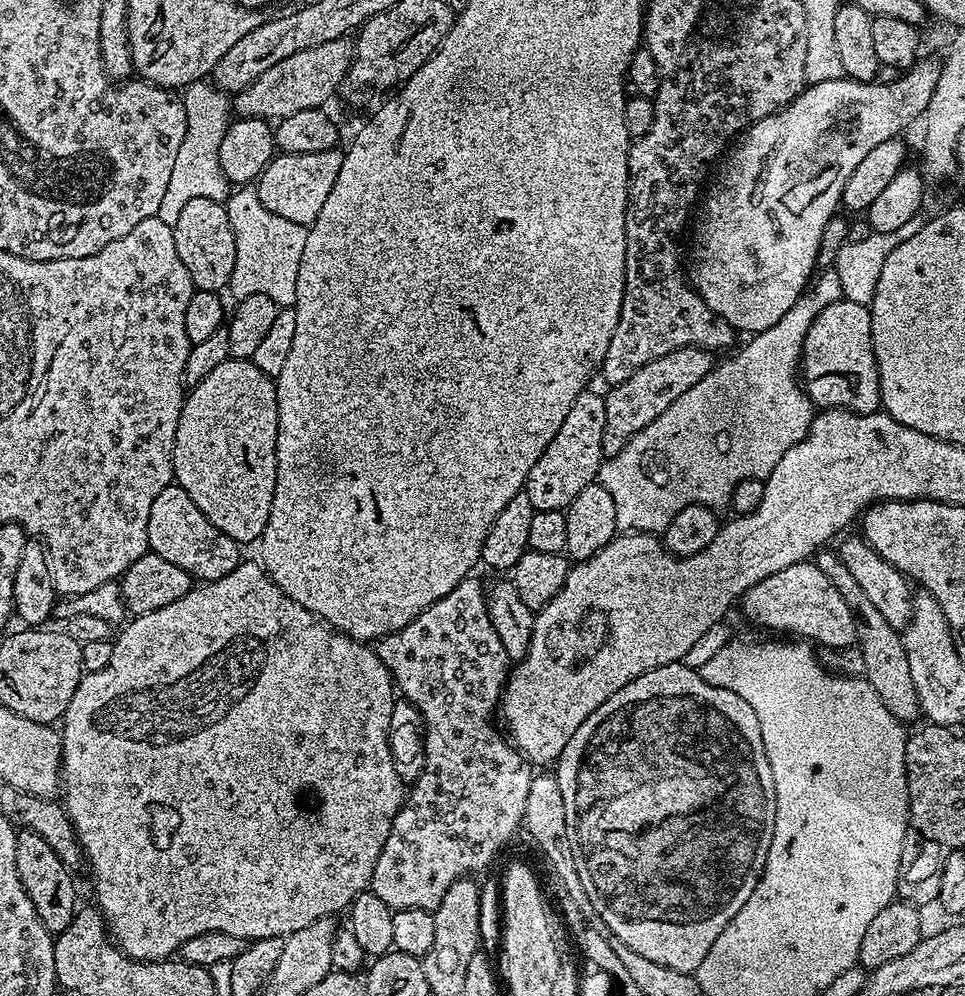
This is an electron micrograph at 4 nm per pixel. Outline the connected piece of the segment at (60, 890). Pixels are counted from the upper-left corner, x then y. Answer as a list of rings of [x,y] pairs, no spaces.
[[[22,828],[17,831],[14,842],[14,866],[18,866],[18,878],[38,914],[42,926],[46,926],[46,930],[53,934],[59,934],[62,930],[66,930],[66,926],[70,926],[78,907],[76,884],[72,881],[71,874],[68,873],[71,872],[69,865],[64,864],[62,858],[58,858],[58,854],[54,854],[54,850],[50,850],[50,845],[39,834],[34,834],[34,830]]]

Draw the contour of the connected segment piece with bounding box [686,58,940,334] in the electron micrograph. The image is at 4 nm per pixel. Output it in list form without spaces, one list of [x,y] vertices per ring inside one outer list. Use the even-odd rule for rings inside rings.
[[[917,59],[916,63],[900,75],[896,81],[885,84],[879,82],[859,84],[857,80],[847,78],[808,84],[804,91],[798,94],[798,98],[791,100],[786,107],[754,122],[749,128],[745,128],[735,143],[727,149],[726,155],[719,165],[719,168],[721,167],[720,177],[716,181],[714,181],[715,179],[711,181],[711,184],[713,183],[712,189],[710,189],[710,184],[707,189],[707,192],[709,191],[708,197],[706,197],[707,192],[703,197],[703,200],[705,199],[704,213],[701,214],[700,225],[696,228],[696,245],[692,248],[693,260],[689,264],[687,261],[686,276],[702,298],[702,302],[706,302],[706,306],[710,306],[710,310],[714,310],[714,314],[721,316],[728,325],[736,329],[737,333],[755,334],[762,330],[770,330],[770,326],[774,326],[774,322],[778,322],[778,318],[782,318],[782,314],[786,314],[786,310],[790,310],[790,306],[794,306],[794,302],[798,302],[800,295],[809,287],[816,268],[816,255],[820,253],[822,230],[826,230],[826,222],[830,222],[830,218],[837,215],[838,209],[841,207],[840,198],[842,190],[846,186],[846,178],[850,178],[850,174],[854,174],[858,162],[862,162],[862,158],[866,158],[866,154],[870,154],[870,150],[874,150],[874,146],[887,140],[897,139],[903,128],[910,127],[915,120],[917,123],[923,117],[926,105],[934,95],[934,86],[938,86],[938,74],[940,73],[939,59],[924,59]]]

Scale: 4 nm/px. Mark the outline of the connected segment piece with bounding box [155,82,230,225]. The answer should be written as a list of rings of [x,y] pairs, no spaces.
[[[197,82],[183,89],[182,99],[188,119],[186,138],[182,138],[182,147],[174,158],[174,171],[170,174],[162,206],[158,206],[155,214],[162,222],[171,225],[178,222],[178,214],[182,214],[186,202],[191,202],[193,198],[224,202],[230,195],[229,180],[219,166],[219,147],[230,123],[229,93],[220,91],[211,83]]]

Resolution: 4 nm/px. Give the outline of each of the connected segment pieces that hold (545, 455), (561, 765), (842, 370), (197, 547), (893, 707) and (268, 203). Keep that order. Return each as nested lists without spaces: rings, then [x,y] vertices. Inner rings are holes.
[[[585,390],[574,398],[574,406],[570,406],[570,414],[566,414],[558,434],[550,438],[550,446],[542,450],[542,458],[538,458],[530,470],[526,491],[538,512],[567,509],[568,504],[599,477],[605,459],[602,430],[606,430],[606,406],[604,396],[592,391]]]
[[[677,662],[658,666],[638,678],[634,678],[626,686],[622,686],[622,690],[618,690],[618,694],[606,698],[606,702],[602,702],[602,706],[598,706],[598,710],[594,710],[594,714],[590,714],[590,718],[586,718],[586,722],[582,722],[582,726],[578,726],[578,730],[574,730],[574,738],[570,738],[570,742],[566,742],[566,750],[562,750],[559,760],[555,761],[554,775],[562,790],[562,802],[566,802],[566,830],[572,843],[574,862],[578,866],[578,878],[582,878],[582,890],[586,890],[586,898],[590,898],[590,906],[594,906],[599,923],[615,939],[623,942],[630,950],[634,950],[634,954],[642,954],[642,958],[650,958],[650,962],[658,962],[658,966],[670,966],[670,970],[692,974],[695,973],[698,966],[702,966],[702,958],[706,958],[706,954],[710,954],[710,946],[714,946],[714,942],[718,942],[718,934],[722,934],[722,930],[726,930],[730,918],[734,918],[734,914],[738,914],[738,910],[742,910],[742,906],[746,906],[746,898],[750,898],[750,894],[754,894],[754,886],[758,886],[760,875],[766,866],[770,838],[774,834],[776,795],[774,794],[774,778],[770,774],[770,762],[766,758],[766,750],[762,746],[762,726],[758,726],[758,718],[754,715],[754,709],[744,699],[738,698],[738,694],[720,688],[717,684],[706,682],[695,667],[687,668],[686,665],[687,663]]]
[[[838,298],[810,326],[802,357],[802,387],[817,409],[847,408],[870,414],[881,411],[880,375],[872,345],[872,314],[869,305]]]
[[[175,482],[168,484],[166,490],[162,490],[162,494],[158,494],[158,498],[154,498],[154,503],[150,505],[148,546],[151,551],[166,558],[166,562],[174,562],[174,566],[182,566],[182,570],[186,570],[186,574],[190,574],[196,582],[226,578],[226,574],[230,574],[230,570],[234,570],[242,562],[241,545],[237,544],[234,538],[222,534],[222,530],[218,530],[218,526],[214,526],[214,522],[210,522],[206,514],[198,510],[198,506],[194,506],[190,494],[186,494],[186,490],[182,490]]]
[[[820,550],[815,553],[814,563],[830,582],[834,582],[834,587],[838,589],[838,594],[842,594],[846,606],[850,606],[850,614],[854,614],[854,630],[856,631],[855,647],[858,649],[864,670],[863,679],[874,686],[882,706],[890,710],[890,714],[895,720],[909,722],[908,720],[921,719],[920,699],[918,689],[914,686],[914,678],[910,678],[910,658],[906,658],[906,646],[904,637],[890,622],[886,622],[886,617],[870,603],[870,597],[864,593],[862,586],[858,586],[858,581],[846,570],[846,562],[835,551]]]
[[[339,147],[330,150],[318,150],[318,154],[273,155],[268,165],[255,181],[254,187],[266,210],[278,214],[292,223],[310,226],[322,211],[326,197],[338,182],[338,170],[342,170],[344,152]]]

